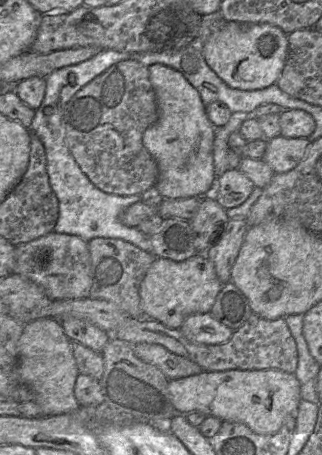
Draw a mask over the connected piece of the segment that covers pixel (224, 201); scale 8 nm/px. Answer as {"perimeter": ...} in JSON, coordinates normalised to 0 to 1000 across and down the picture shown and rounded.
{"perimeter":[[[711,371],[671,389],[661,426],[696,459],[714,459],[758,446],[789,413],[786,400],[748,376]]]}

